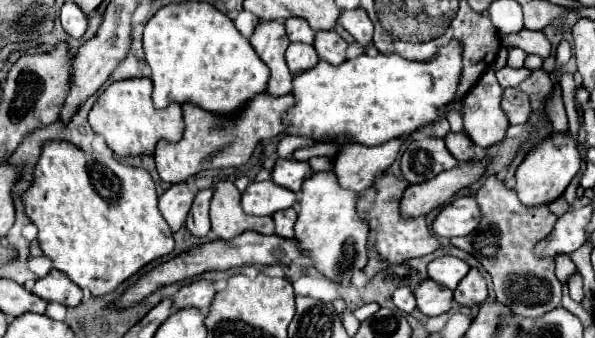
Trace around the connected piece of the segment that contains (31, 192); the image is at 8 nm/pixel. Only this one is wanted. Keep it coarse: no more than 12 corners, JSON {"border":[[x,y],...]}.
{"border":[[50,141],[24,195],[94,297],[174,251],[150,173]]}

